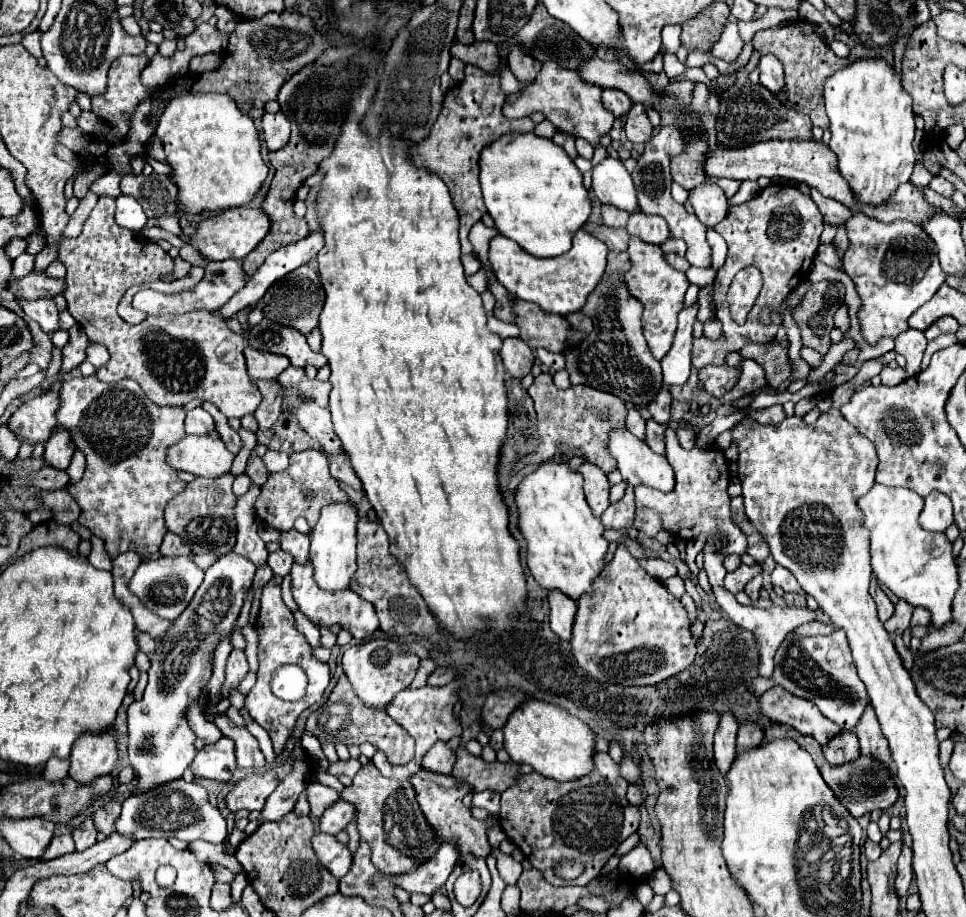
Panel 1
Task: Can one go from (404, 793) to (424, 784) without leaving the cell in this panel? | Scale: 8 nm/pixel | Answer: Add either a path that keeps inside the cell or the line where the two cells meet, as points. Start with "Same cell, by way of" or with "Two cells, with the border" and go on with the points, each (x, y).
Two cells, with the border (409, 780), (415, 788), (418, 804), (421, 806), (421, 811), (425, 814), (430, 828), (433, 828), (434, 832), (438, 833), (438, 840), (442, 842)

